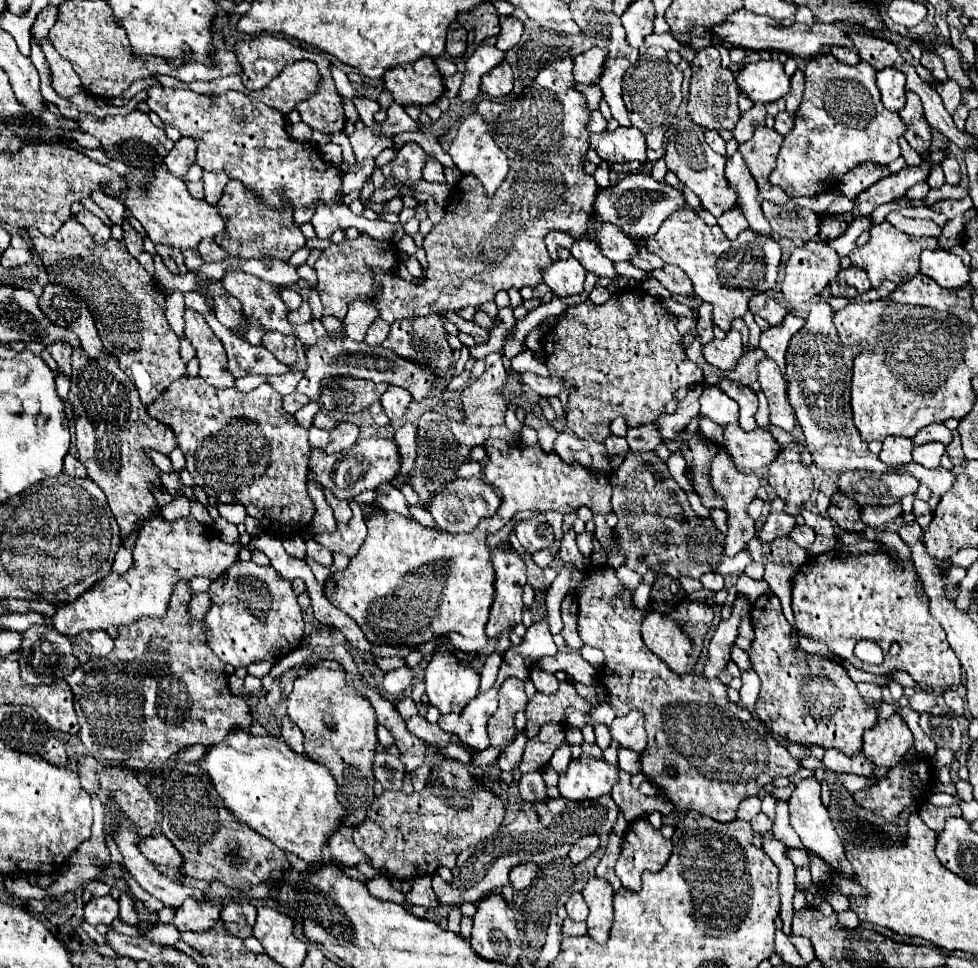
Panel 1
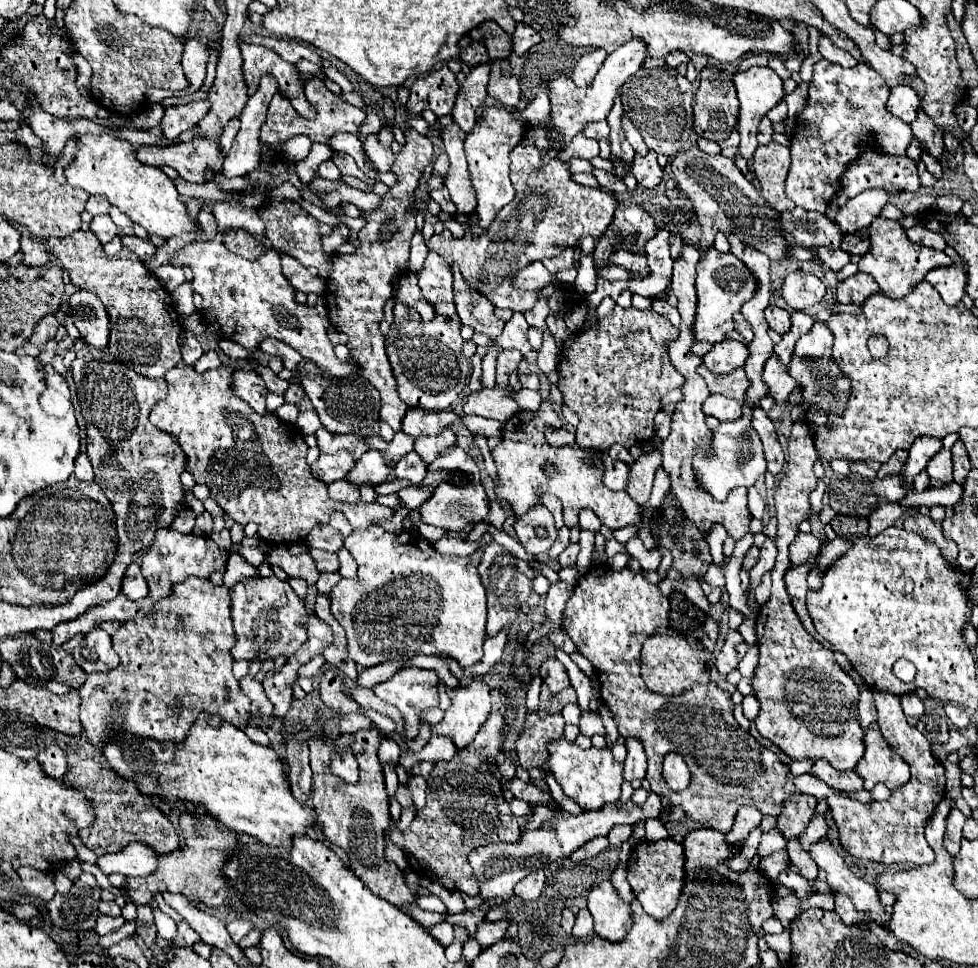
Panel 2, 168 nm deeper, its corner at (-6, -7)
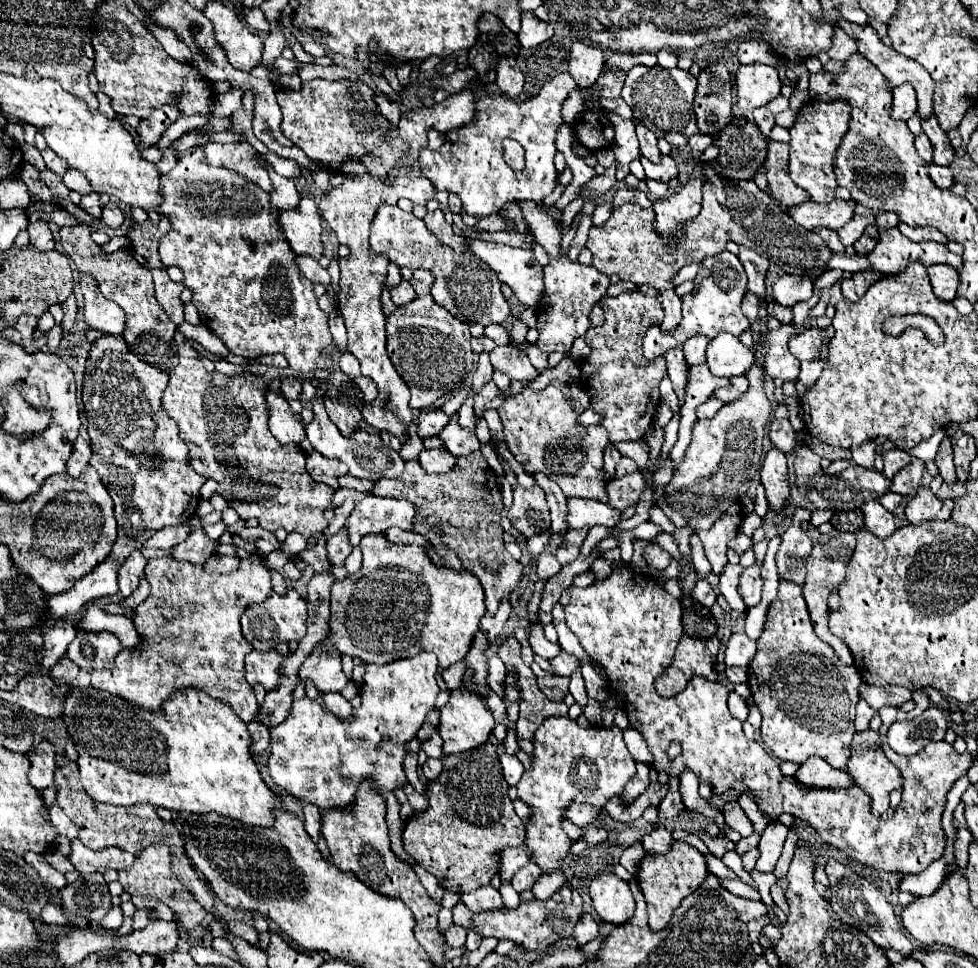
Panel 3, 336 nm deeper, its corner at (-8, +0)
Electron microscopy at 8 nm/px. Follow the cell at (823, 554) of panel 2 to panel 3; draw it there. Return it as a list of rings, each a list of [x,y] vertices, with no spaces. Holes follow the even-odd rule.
[[[833,529],[831,533],[827,533],[827,537],[821,537],[819,543],[813,547],[811,555],[807,557],[807,579],[805,579],[805,585],[803,585],[803,597],[807,601],[807,607],[809,607],[811,621],[813,621],[813,627],[815,627],[817,637],[821,641],[829,643],[835,649],[835,653],[839,655],[839,659],[843,663],[847,663],[847,665],[853,663],[853,653],[849,651],[849,647],[839,637],[835,637],[829,631],[829,625],[827,625],[827,615],[829,615],[827,599],[843,583],[843,579],[845,579],[845,567],[847,567],[847,563],[851,559],[853,549],[855,549],[855,535],[853,533],[841,533],[841,531]]]

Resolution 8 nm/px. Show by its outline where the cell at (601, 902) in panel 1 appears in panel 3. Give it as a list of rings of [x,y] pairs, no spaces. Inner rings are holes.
[[[613,873],[593,877],[589,885],[593,907],[599,917],[611,925],[623,925],[633,915],[633,893],[629,883]]]

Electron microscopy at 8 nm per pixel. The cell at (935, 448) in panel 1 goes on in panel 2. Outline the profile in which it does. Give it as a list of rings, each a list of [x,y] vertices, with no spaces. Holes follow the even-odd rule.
[[[939,450],[927,464],[927,474],[931,480],[939,480],[943,484],[953,482],[953,464],[951,464],[951,452],[949,450]]]

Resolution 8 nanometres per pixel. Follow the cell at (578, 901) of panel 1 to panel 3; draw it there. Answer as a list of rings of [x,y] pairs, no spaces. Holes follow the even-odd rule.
[[[587,913],[587,915],[575,925],[575,933],[573,933],[573,937],[575,937],[577,945],[583,947],[585,943],[593,941],[593,939],[597,937],[597,933],[599,933],[599,925],[597,925],[595,919]]]

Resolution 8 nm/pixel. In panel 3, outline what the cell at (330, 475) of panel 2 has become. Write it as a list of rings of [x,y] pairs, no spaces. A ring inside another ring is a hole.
[[[311,451],[311,453],[307,453],[307,473],[311,475],[313,481],[325,483],[333,489],[339,489],[337,479],[347,475],[349,471],[347,471],[347,465],[343,461],[329,459],[329,457],[323,457],[317,451]]]

